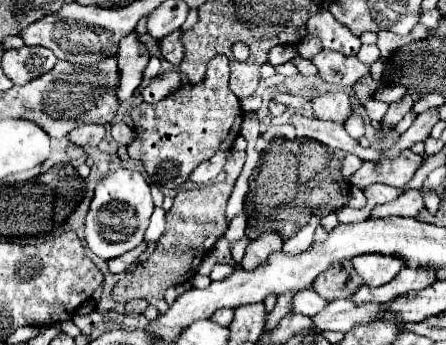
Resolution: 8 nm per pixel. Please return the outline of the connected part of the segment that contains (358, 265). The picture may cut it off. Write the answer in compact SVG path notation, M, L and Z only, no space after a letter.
M362 254L358 258L352 258L352 264L368 286L382 286L394 280L402 266L406 266L400 256L392 254Z

